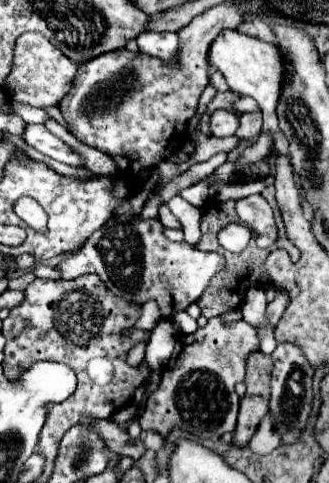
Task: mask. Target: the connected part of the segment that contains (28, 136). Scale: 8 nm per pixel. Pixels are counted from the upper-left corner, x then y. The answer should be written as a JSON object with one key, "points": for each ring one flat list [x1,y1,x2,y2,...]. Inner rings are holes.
{"points":[[27,123,25,125,25,131,21,135,21,139,31,145,33,149,37,149,39,153,55,159,55,161,61,161,61,163,67,163,67,165,73,165,73,167,81,167,81,159,71,151,69,145,65,145,61,139,57,139,53,133,49,133,45,129,45,125,33,125,33,123]]}

